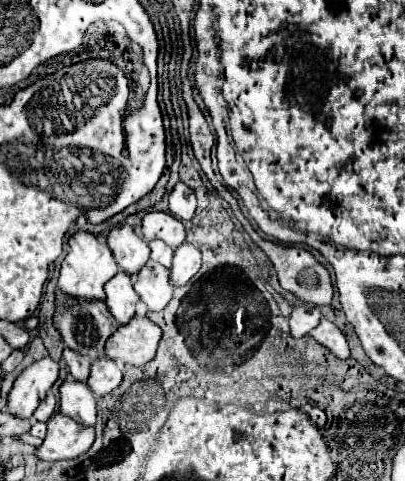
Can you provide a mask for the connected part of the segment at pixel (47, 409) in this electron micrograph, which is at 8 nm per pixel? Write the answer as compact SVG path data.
M48 392L48 396L44 398L44 402L40 402L40 406L36 408L36 412L34 412L34 420L48 422L48 418L54 414L54 408L56 408L56 398L54 398L52 392Z

